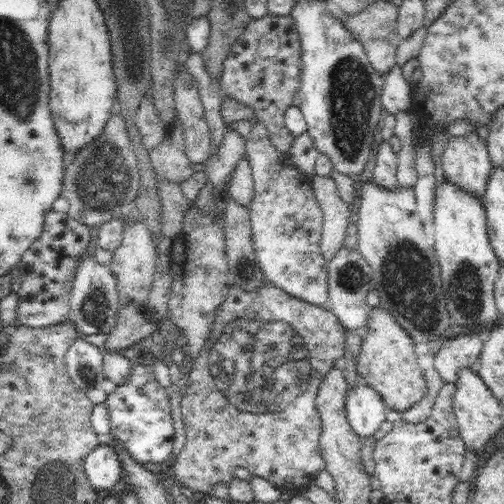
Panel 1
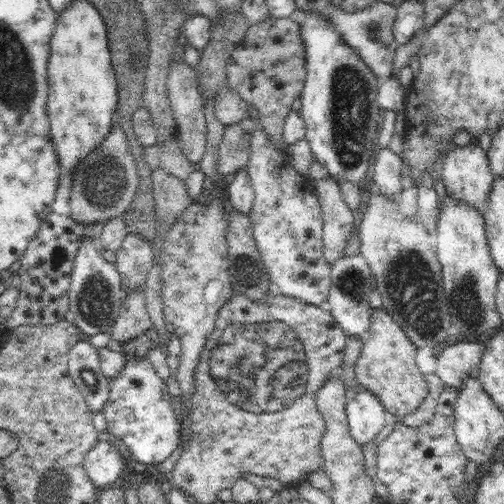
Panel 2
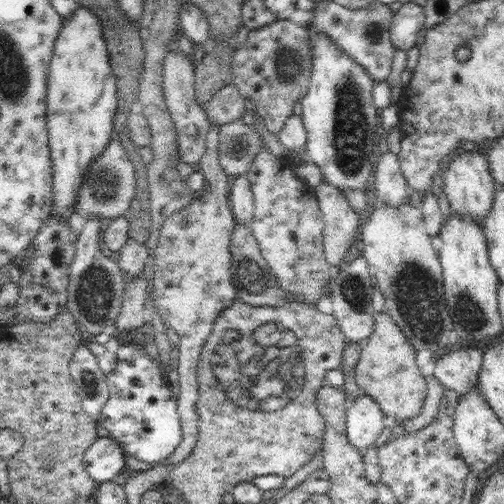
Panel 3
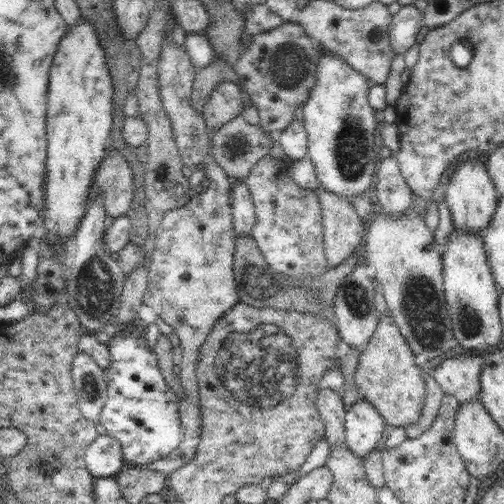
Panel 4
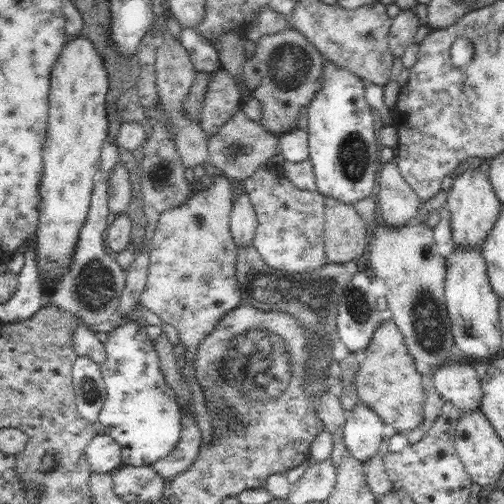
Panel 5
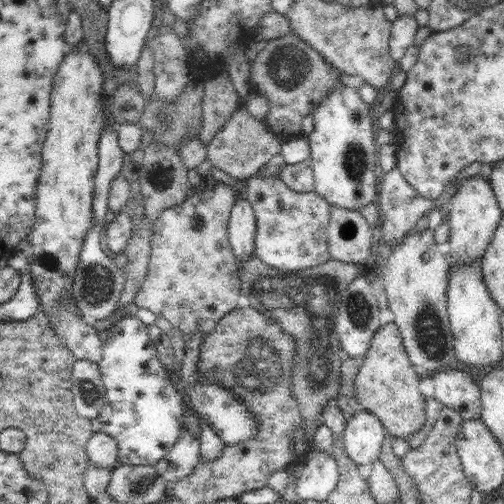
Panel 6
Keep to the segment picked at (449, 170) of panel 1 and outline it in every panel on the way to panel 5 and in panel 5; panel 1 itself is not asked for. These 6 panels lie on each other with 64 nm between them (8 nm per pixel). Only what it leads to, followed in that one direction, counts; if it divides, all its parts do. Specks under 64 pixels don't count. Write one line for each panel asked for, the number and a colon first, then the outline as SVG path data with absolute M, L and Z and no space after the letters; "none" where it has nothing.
2: M471 138L469 146L455 144L455 148L451 148L443 158L441 180L447 192L451 192L459 202L473 204L477 212L485 208L493 178L487 152L479 148L477 138Z
3: M479 148L451 156L449 166L441 172L441 186L443 186L443 194L447 194L449 208L455 214L459 214L463 220L473 218L475 222L483 222L483 218L491 210L491 202L495 196L495 180L491 178L487 156L479 152Z
4: M483 156L469 160L469 162L459 162L453 172L445 174L443 186L445 186L445 204L451 212L451 220L453 220L455 228L459 228L463 232L473 232L473 234L487 228L487 224L493 216L499 192L495 190L495 184L491 182L491 178L487 174Z
5: M467 168L461 174L453 174L447 184L447 212L449 212L449 228L451 228L451 240L453 244L471 244L479 246L481 240L491 232L493 224L499 216L499 200L497 194L489 182L489 174L481 172L479 168Z

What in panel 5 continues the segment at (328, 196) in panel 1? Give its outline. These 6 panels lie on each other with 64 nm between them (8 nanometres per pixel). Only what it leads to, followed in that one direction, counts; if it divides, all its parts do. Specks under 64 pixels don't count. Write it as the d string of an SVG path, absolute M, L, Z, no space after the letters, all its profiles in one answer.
M323 198L323 246L327 264L357 260L367 250L371 224L363 222L351 204Z

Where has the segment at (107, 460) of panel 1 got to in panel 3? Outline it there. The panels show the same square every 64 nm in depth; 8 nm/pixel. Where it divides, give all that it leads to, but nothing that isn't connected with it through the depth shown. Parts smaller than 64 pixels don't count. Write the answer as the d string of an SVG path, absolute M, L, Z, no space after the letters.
M97 438L87 448L87 452L83 456L83 466L95 484L101 486L105 482L119 480L119 474L125 468L121 452L123 452L123 448L111 438Z

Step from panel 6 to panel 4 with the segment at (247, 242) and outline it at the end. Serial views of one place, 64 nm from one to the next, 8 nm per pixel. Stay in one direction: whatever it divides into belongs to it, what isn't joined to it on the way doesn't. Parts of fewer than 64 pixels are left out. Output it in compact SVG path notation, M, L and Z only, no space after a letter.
M237 178L239 182L231 188L231 218L233 218L233 230L235 234L251 234L253 222L255 222L255 208L251 200L251 192L247 188L247 182L243 178Z

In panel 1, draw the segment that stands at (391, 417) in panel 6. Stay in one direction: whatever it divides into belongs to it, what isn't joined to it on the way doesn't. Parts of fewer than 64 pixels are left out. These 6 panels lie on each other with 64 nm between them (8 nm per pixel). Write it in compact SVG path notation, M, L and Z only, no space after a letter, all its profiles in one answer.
M375 306L369 312L367 326L361 332L361 350L355 366L357 374L365 378L367 386L373 386L379 392L387 410L403 412L419 402L427 392L423 368L419 366L419 352L415 350L413 340L409 338L407 330L403 330L397 320L381 306Z

